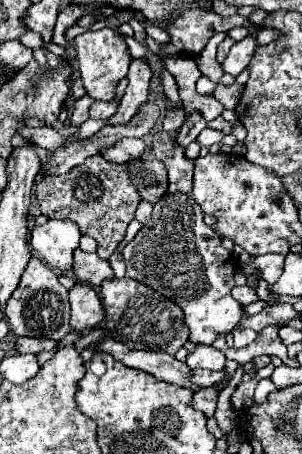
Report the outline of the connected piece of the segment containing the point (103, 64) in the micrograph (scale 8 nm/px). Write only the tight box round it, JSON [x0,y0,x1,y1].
[75,29,131,101]

